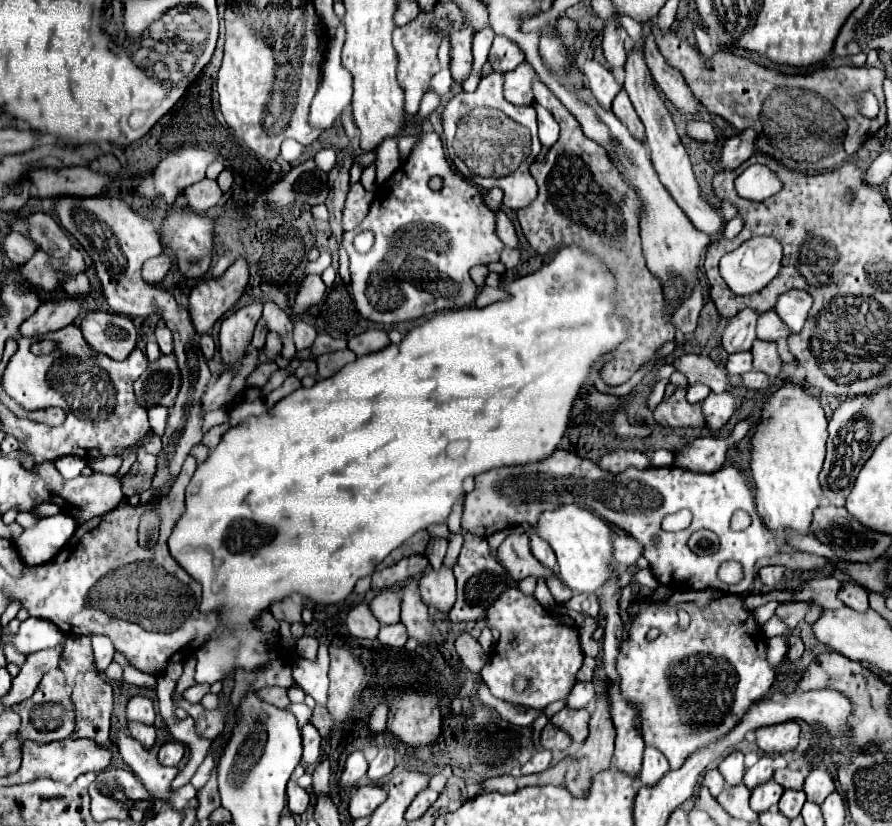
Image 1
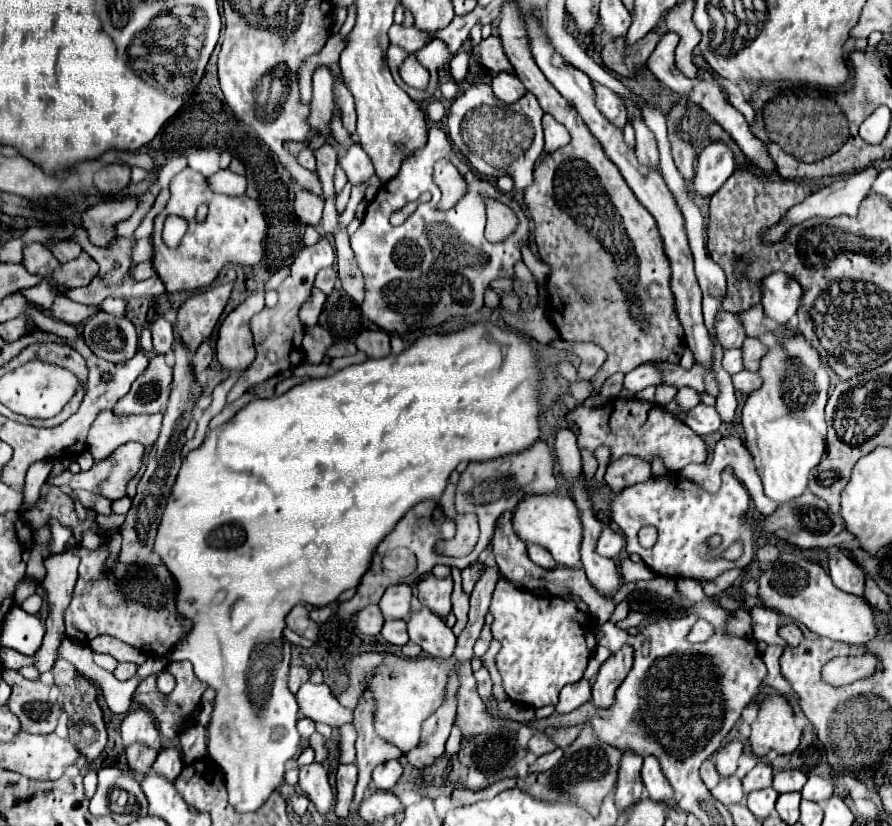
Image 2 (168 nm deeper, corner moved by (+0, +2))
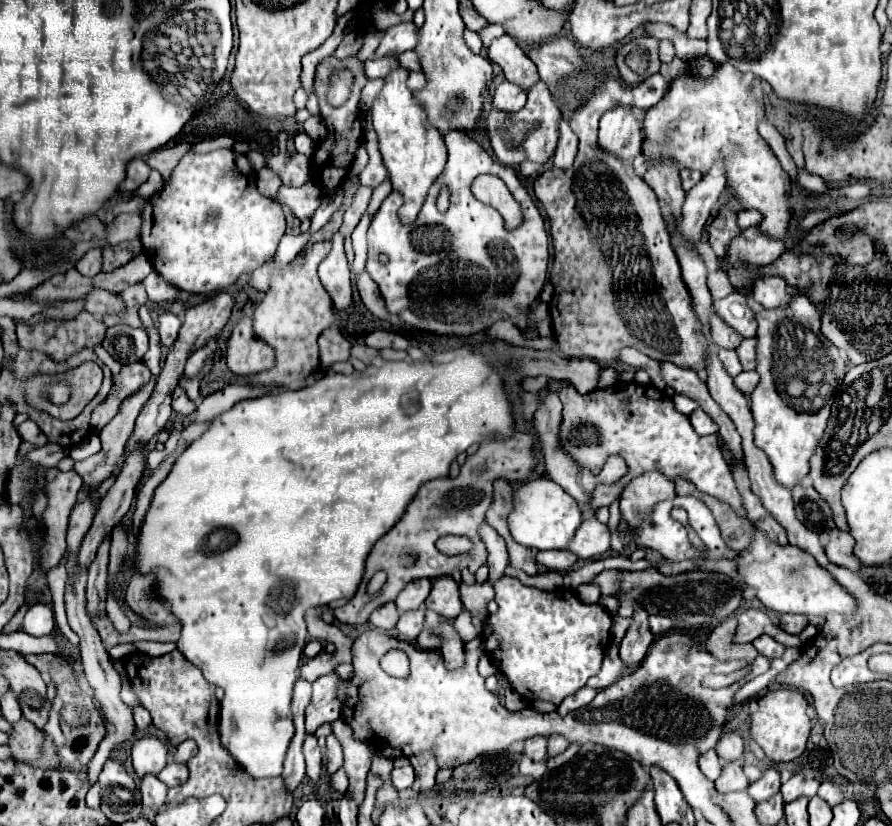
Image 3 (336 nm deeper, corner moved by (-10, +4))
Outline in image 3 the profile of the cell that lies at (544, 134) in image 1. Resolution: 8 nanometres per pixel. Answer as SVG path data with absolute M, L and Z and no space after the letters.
M560 122L560 140L558 140L558 148L556 148L556 154L552 158L554 166L560 168L560 170L568 170L568 166L572 166L574 162L574 156L576 156L576 150L578 150L578 138L576 134L570 130L568 122Z

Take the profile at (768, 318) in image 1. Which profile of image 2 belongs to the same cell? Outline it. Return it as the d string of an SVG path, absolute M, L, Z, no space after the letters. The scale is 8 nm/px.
M752 306L750 310L738 314L744 328L746 328L746 336L752 336L752 338L758 338L762 334L768 332L768 328L764 326L764 320L766 320L766 314L762 312L762 306Z

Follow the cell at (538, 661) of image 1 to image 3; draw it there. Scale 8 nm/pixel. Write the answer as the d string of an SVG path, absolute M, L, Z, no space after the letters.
M512 576L500 578L500 582L496 582L494 588L496 588L494 600L498 604L498 610L494 614L488 614L482 628L486 654L494 660L496 668L508 678L510 686L526 702L548 700L558 706L566 696L582 688L586 680L600 670L604 658L604 646L610 644L610 626L612 626L610 612L606 612L598 604L580 602L574 590L560 588L546 592L538 588L528 588Z

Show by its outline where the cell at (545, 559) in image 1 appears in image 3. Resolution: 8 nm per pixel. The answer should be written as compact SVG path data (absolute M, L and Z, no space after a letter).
M542 550L542 552L536 552L536 560L550 570L566 572L576 564L578 556L568 550Z

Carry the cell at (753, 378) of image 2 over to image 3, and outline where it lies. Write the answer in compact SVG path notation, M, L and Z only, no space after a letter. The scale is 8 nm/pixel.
M742 372L742 374L738 374L736 378L734 378L734 384L736 384L736 388L742 392L742 394L752 394L752 390L756 388L756 384L758 384L758 374L756 372Z

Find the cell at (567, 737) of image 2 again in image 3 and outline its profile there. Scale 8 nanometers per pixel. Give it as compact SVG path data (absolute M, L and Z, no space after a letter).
M562 736L548 738L548 756L558 756L568 748L568 740Z

